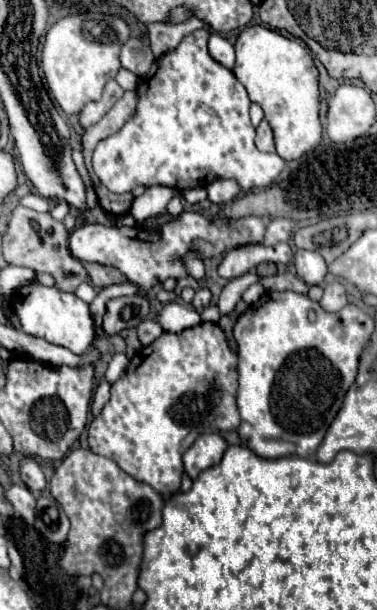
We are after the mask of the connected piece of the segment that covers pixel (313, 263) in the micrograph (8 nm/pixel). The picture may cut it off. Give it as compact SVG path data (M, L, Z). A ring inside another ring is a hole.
M296 249L294 253L294 267L296 275L306 283L306 285L320 285L326 279L326 263L320 253L316 251L304 251Z

